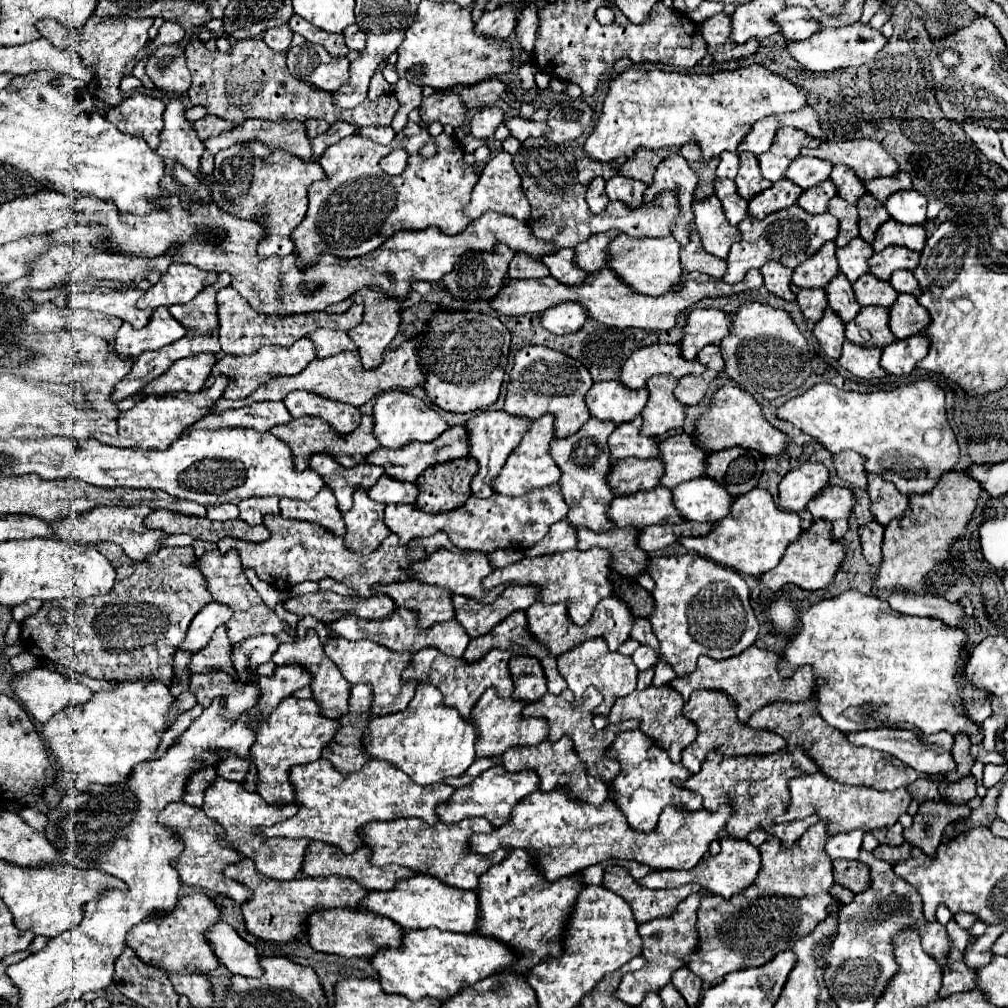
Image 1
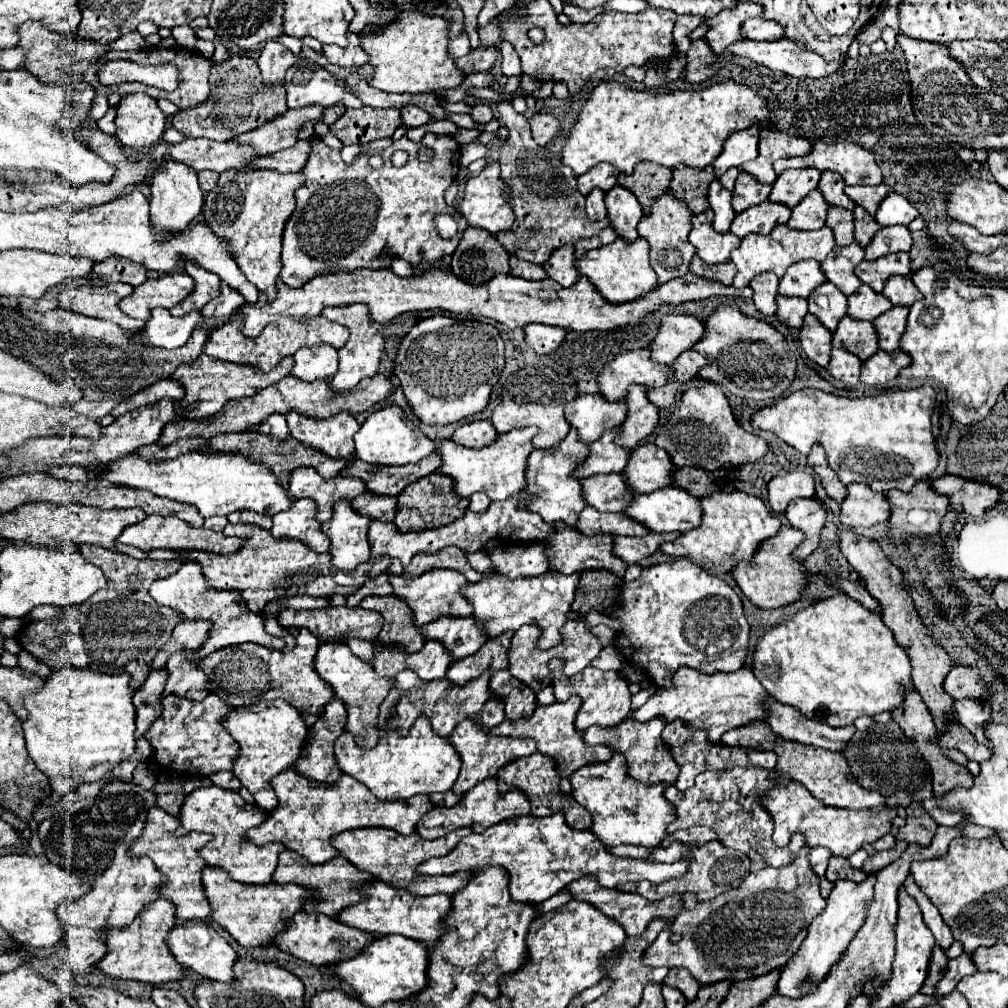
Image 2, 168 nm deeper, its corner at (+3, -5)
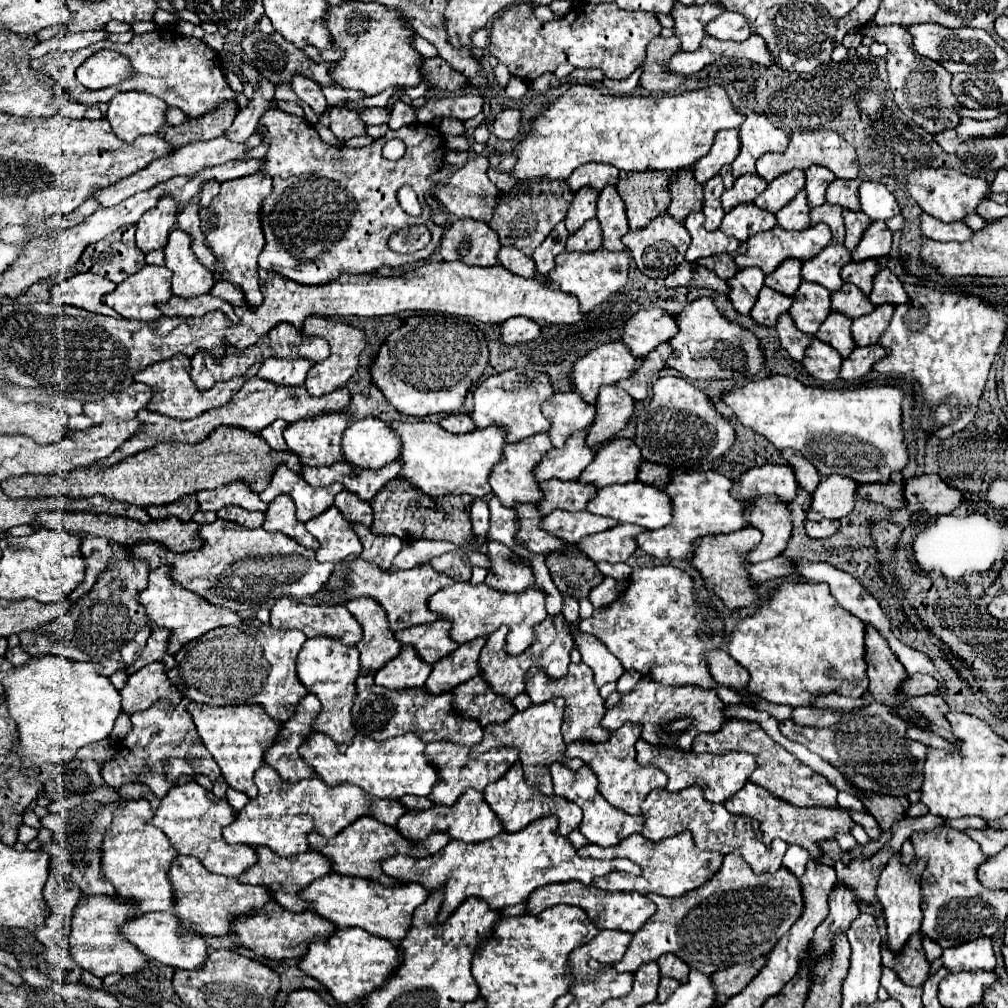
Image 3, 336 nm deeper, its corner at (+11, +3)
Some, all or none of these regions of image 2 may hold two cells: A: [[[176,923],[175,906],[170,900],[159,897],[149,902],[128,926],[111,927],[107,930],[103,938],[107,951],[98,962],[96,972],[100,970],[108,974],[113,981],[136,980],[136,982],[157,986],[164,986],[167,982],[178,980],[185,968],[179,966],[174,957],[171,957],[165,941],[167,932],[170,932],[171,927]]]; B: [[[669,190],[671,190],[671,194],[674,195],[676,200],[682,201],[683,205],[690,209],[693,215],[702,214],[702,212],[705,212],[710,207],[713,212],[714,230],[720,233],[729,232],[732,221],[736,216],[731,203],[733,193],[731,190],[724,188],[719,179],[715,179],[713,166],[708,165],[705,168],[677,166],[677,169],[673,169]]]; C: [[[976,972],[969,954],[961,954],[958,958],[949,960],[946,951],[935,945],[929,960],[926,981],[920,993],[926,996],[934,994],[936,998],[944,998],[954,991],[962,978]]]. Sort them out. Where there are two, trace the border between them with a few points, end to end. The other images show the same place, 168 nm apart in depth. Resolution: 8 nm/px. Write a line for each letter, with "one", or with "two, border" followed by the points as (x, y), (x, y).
A: one
B: two, border (715, 179), (708, 186), (707, 201), (709, 206)
C: two, border (949, 960), (941, 977), (934, 986), (934, 993)

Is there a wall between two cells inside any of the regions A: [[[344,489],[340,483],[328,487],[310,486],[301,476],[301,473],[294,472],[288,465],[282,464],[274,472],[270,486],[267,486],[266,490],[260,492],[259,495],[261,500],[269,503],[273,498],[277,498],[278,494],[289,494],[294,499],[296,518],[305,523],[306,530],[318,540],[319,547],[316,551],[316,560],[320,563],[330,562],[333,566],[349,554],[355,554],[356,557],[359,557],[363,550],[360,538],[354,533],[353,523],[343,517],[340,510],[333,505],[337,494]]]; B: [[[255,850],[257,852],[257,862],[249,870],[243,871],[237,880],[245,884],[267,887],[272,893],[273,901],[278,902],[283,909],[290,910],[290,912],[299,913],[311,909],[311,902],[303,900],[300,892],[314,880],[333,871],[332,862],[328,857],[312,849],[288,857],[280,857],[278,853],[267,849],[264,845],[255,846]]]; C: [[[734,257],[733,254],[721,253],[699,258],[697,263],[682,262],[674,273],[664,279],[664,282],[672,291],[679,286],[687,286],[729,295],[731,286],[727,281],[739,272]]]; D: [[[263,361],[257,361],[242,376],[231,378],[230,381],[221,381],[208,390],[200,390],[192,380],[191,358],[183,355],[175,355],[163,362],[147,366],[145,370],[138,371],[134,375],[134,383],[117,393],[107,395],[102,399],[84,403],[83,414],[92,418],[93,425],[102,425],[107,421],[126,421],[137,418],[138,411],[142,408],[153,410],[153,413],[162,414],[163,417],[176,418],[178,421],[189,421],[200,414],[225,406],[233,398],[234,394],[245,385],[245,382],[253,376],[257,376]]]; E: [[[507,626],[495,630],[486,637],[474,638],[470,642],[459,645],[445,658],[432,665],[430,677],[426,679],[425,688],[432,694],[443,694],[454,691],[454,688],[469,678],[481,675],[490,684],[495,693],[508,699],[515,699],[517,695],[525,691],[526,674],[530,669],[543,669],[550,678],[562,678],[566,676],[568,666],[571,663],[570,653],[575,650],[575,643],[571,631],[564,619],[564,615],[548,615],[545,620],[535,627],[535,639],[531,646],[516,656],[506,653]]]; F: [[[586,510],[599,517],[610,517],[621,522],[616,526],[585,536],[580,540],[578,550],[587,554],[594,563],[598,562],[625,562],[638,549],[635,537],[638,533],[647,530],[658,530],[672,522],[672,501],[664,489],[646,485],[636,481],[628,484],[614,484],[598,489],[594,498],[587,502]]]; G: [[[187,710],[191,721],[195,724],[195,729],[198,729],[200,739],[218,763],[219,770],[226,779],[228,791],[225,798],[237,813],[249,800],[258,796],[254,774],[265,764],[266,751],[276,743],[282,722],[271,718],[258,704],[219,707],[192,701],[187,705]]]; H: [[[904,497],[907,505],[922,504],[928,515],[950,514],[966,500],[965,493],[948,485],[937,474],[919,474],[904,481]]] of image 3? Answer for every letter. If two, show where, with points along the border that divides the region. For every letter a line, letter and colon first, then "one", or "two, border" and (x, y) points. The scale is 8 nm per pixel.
A: two, border (333, 505), (330, 505), (304, 522)
B: one
C: two, border (697, 263), (704, 265), (726, 281)
D: two, border (135, 382), (142, 381), (154, 391), (146, 403), (147, 407)
E: two, border (488, 635), (478, 652), (478, 668), (481, 674)
F: two, border (621, 523), (634, 523), (642, 525), (647, 529)
G: two, border (228, 787), (239, 789), (251, 798)
H: one

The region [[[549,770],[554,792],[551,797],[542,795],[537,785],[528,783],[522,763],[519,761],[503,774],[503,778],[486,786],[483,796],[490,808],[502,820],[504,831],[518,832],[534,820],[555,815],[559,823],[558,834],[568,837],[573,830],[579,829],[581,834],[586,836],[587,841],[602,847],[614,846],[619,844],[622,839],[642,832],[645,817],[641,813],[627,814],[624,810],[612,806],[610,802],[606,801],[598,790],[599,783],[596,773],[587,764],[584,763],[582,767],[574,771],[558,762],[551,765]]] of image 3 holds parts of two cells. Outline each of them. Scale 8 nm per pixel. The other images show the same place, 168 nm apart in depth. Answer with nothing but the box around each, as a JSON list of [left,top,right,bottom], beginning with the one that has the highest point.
[[483,761,583,837],[549,763,645,847]]

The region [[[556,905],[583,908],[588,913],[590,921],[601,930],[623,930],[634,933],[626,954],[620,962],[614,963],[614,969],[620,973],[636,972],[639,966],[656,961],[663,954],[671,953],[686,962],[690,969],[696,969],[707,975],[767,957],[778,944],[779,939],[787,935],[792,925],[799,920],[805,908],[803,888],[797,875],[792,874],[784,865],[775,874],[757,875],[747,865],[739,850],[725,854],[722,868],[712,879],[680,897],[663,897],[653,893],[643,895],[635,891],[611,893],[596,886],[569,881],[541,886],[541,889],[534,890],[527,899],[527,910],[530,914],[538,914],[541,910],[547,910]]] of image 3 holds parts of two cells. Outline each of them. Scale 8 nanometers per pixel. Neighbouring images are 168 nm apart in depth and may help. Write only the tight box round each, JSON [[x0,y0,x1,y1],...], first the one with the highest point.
[[614,850,805,975],[527,881,655,933]]

